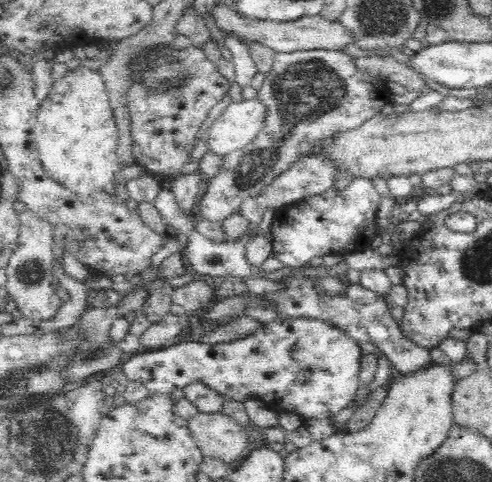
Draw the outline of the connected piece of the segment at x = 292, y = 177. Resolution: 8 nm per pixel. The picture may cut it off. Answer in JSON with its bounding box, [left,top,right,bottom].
[240,157,337,231]

